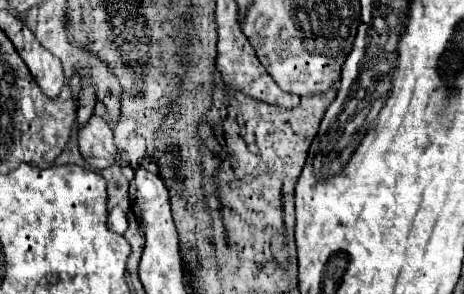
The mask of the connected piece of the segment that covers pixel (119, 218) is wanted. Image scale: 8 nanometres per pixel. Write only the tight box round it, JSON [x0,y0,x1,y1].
[108,206,128,234]

